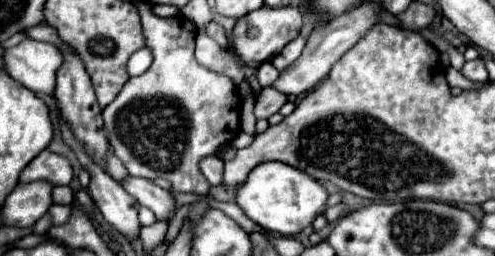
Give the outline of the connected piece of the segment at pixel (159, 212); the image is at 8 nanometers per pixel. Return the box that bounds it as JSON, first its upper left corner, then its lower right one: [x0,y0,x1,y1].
[121,176,175,220]

